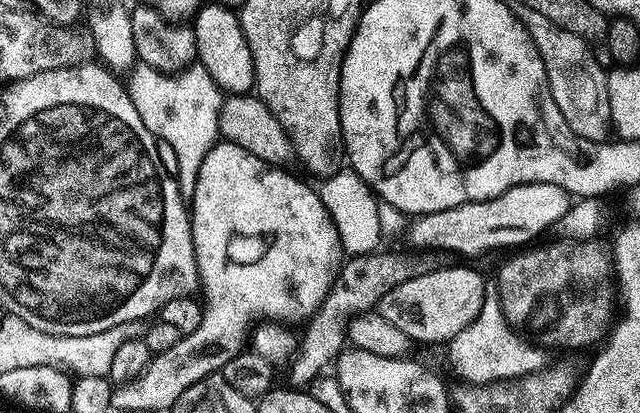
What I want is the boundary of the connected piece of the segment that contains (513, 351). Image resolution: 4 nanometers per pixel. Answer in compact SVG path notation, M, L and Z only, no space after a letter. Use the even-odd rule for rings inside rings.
M492 282L487 283L484 304L481 305L476 320L452 338L446 349L450 364L455 374L460 377L458 379L471 385L516 380L541 369L546 362L542 356L543 351L528 343L508 324L499 302L497 285Z

